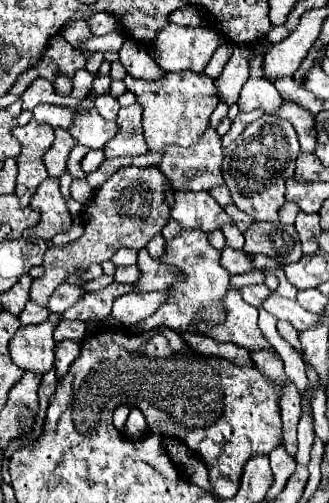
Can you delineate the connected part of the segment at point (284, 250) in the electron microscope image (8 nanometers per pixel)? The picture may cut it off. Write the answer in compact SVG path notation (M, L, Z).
M254 221L244 233L246 253L262 253L286 267L302 257L300 239L294 225L284 225L280 221Z

